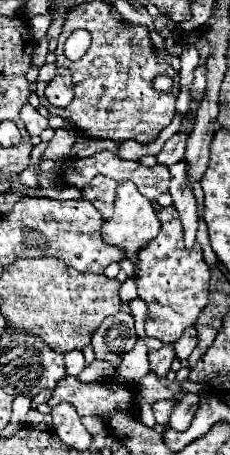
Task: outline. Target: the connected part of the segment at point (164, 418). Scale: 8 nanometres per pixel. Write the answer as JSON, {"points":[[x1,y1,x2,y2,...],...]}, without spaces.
{"points":[[177,400,156,401,156,403,152,405,152,411,154,411,156,421,158,421,158,423,162,423,162,425,168,425,170,413,172,413,172,409,176,403,178,403]]}

